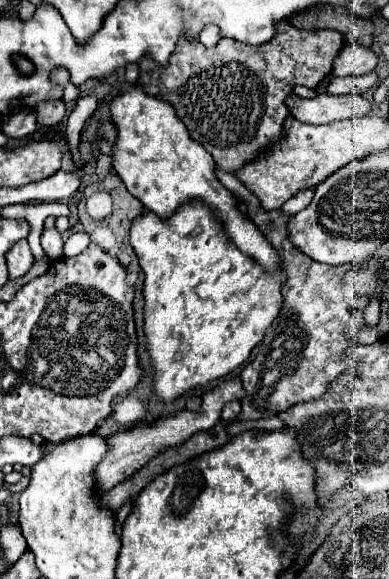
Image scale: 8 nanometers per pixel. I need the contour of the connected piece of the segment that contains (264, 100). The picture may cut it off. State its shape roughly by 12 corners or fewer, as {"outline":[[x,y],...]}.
{"outline":[[280,23],[260,47],[180,39],[140,85],[224,171],[284,139],[284,99],[344,37]]}

